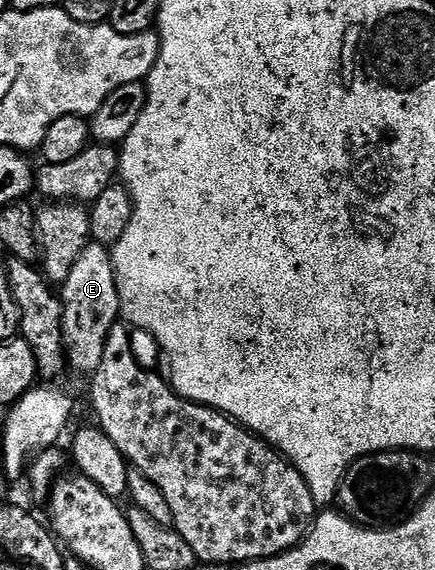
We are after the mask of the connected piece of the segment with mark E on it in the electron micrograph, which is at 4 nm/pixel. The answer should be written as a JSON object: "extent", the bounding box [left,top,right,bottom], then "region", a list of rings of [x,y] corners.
{"extent":[60,242,121,374],"region":[[[91,242],[79,254],[71,274],[60,285],[61,332],[65,336],[67,364],[77,372],[92,374],[103,362],[107,338],[121,316],[119,290],[115,278],[112,251],[104,244]]]}

